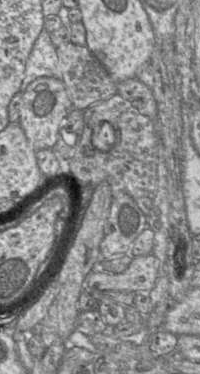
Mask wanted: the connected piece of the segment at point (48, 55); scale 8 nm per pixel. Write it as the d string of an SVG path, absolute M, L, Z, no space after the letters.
M43 28L26 61L20 92L24 92L27 86L39 77L53 77L62 80L56 48L50 40L50 33Z

